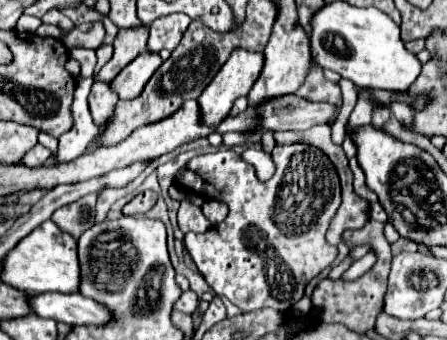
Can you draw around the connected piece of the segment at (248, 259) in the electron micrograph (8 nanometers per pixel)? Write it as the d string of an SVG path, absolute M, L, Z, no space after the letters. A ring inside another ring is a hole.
M305 143L275 145L273 159L277 163L277 171L267 183L259 183L253 173L253 165L245 163L233 149L197 155L187 161L187 165L181 167L173 177L173 183L201 195L203 201L215 199L229 207L229 215L221 225L209 229L207 233L188 232L184 236L184 243L199 273L213 287L213 291L227 297L241 311L261 307L289 309L303 297L307 283L325 267L329 267L333 263L333 257L337 257L337 249L333 251L333 247L325 243L329 223L341 205L341 187L333 163L325 153L321 153L321 149ZM281 261L285 263L289 275L281 275Z

